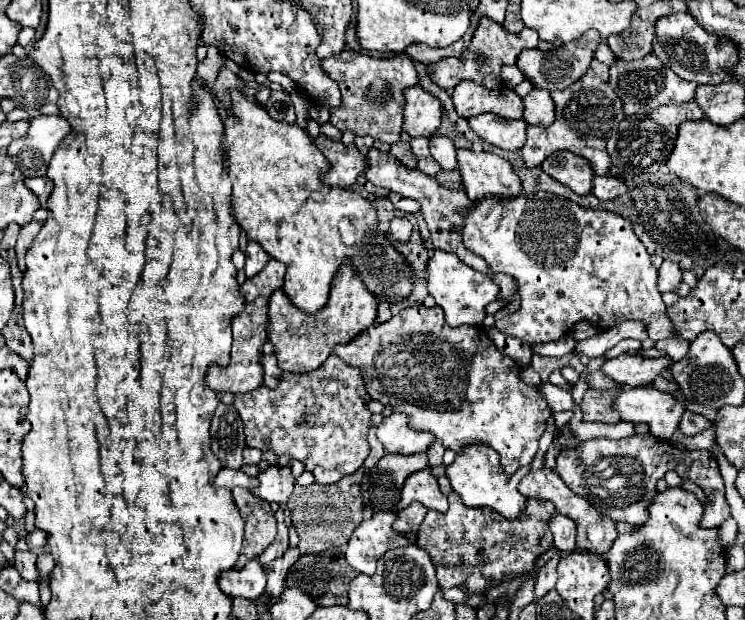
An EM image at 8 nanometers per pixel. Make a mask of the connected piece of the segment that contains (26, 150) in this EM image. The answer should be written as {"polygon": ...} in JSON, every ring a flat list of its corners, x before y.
{"polygon":[[35,116,29,132,17,138,7,152,25,178,45,176,53,150,67,134,69,122,63,116]]}

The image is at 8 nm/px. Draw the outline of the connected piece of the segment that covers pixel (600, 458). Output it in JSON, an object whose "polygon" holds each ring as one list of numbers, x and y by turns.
{"polygon":[[635,434,631,438,621,438,621,440,609,440,609,438,595,438,595,440,587,440,577,444,575,448,569,450,561,450,557,456,557,466,555,470,559,472,559,476,565,480,565,484,579,496,583,496,585,500,589,500,589,504,595,506,595,510,615,522,629,522,633,526,639,526,647,520,647,506,649,500,653,500,653,496,657,494,655,482,659,478,663,478,663,474,667,470,675,470,683,480,693,480,697,486,701,486,709,498,709,506,705,506,705,516,701,520,701,524,705,524,705,528,715,528,721,526,727,518,729,518,729,504,725,500,725,484,723,478,719,474,719,466,717,462,709,456,707,450,681,450,671,442,665,440,657,440,651,434]]}

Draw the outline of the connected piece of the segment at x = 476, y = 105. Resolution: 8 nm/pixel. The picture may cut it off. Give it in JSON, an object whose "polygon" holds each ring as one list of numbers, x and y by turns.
{"polygon":[[461,80,453,88,453,104,455,112,463,118,477,114,497,114,505,120,523,120,523,98,517,96,515,90,499,84,497,88,481,88,471,80]]}

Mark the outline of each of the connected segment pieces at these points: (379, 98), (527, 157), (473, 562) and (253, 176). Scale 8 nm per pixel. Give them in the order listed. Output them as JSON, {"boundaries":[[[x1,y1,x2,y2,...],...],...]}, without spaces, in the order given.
{"boundaries":[[[343,50,335,56,321,60,325,74,337,82,341,90,341,106,331,112,329,122,345,132,351,130,357,136,373,136,375,140,393,144,399,140,403,122,403,90,419,82,413,60,407,54,393,58,371,58,353,50]],[[593,60,587,74,581,80,577,80,563,92,553,92,553,94,563,94,563,98,561,96,555,98,555,104,557,104,555,122,547,128,527,126,527,142,521,148,521,156,527,168,539,166,541,160,545,160,555,150,569,148,577,156,587,158,595,174,607,174,611,160,605,150,605,140,613,136,613,132,617,132,617,124,625,118,621,100,617,98,613,88,609,88,607,80,609,80,609,68]],[[457,492,449,494,447,512,427,512,419,528,417,546,427,550,437,566,439,586,443,590,469,584,469,592,479,592,491,578,503,574,521,576,535,566,535,560,545,550,553,548,553,536,549,530,549,516,555,508,551,502,528,499,519,518,507,520,489,508,469,508,461,502]],[[229,90,231,108,223,118,223,136,225,136,225,168,233,182,231,208,237,224,247,232,249,240,255,240,263,246,263,250,281,260,287,270,287,282,283,286,285,294,289,294,291,302,305,312,317,312,329,298,331,280,345,258,353,258,357,272,361,274,365,286,377,294,379,300,401,298,405,300,409,290,413,290,413,278,409,276,409,268,401,256,397,256,395,248,389,240,377,230,377,214,373,204,369,204,361,194,345,188,329,188,321,184,319,172,329,168,325,156,315,146,311,136,297,124,275,120,267,114,265,106,249,100,239,90]]]}

